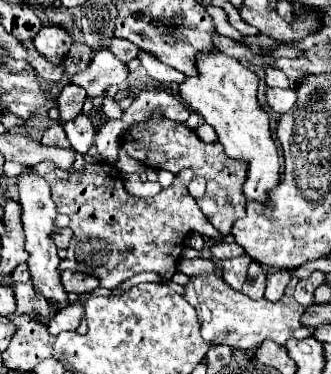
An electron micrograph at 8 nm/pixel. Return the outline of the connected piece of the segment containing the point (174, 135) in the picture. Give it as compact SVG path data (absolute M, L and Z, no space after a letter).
M152 112L152 118L140 124L132 124L120 140L120 146L126 150L128 156L134 160L140 160L142 164L156 168L156 170L168 170L174 176L182 168L190 168L194 174L200 174L208 180L208 190L202 198L198 198L198 206L208 218L208 222L224 236L230 234L232 224L244 216L246 212L246 200L242 194L242 184L246 180L246 164L242 160L232 160L224 154L224 148L220 142L202 142L196 134L196 130L188 128L182 122L172 122L166 116L160 116L158 112Z

